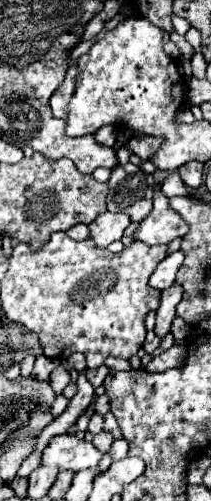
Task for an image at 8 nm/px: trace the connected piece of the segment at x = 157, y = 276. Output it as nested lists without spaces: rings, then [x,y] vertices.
[[[179,249],[179,251],[175,251],[175,253],[171,253],[169,257],[165,257],[159,265],[157,265],[157,269],[153,271],[153,275],[151,275],[151,279],[149,279],[149,283],[151,283],[151,287],[155,287],[155,289],[167,289],[167,287],[171,287],[171,283],[175,281],[175,273],[177,273],[177,269],[181,267],[181,263],[183,263],[183,251]]]

